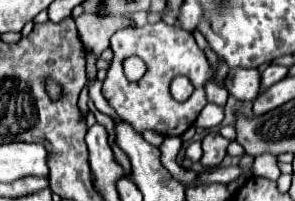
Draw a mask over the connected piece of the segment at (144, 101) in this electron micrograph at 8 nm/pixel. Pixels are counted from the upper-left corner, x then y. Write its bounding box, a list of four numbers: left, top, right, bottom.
[103,20,213,136]

